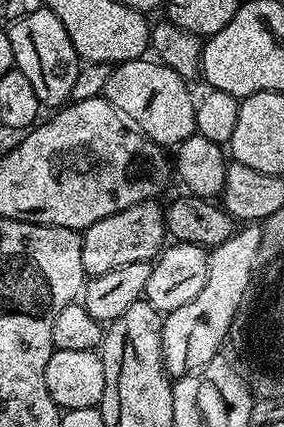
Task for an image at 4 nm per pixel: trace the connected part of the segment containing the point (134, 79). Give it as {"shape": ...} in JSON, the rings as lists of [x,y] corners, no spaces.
{"shape":[[[141,58],[115,65],[102,95],[120,111],[131,127],[152,143],[178,146],[196,132],[196,100],[188,88],[191,88],[189,81],[174,74],[170,66],[152,58]]]}

